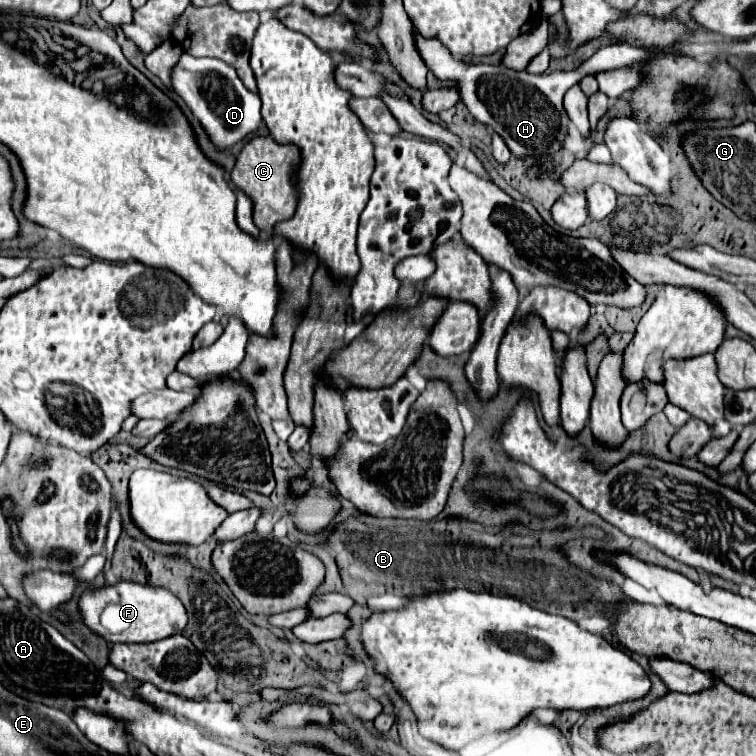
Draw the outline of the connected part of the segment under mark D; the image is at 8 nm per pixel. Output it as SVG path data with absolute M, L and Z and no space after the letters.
M182 52L180 60L170 72L170 80L174 90L184 98L192 114L200 120L218 148L230 148L250 132L258 130L262 120L260 96L250 92L238 78L236 70L226 62L216 58L196 58L188 52Z

